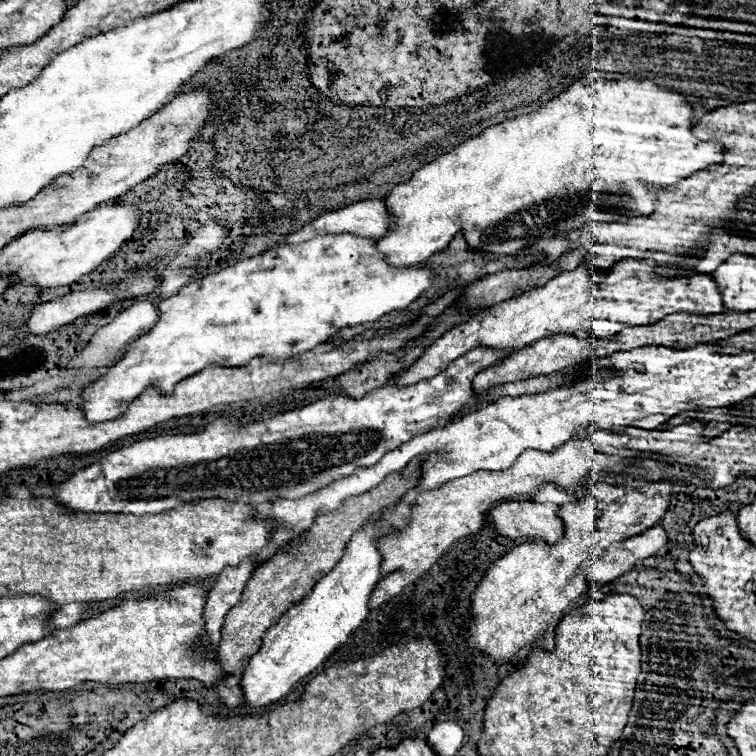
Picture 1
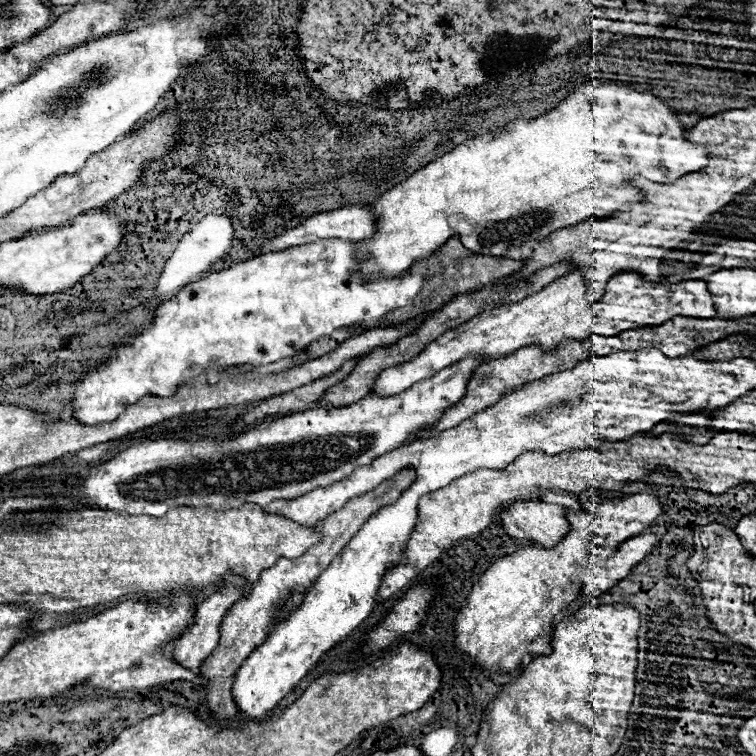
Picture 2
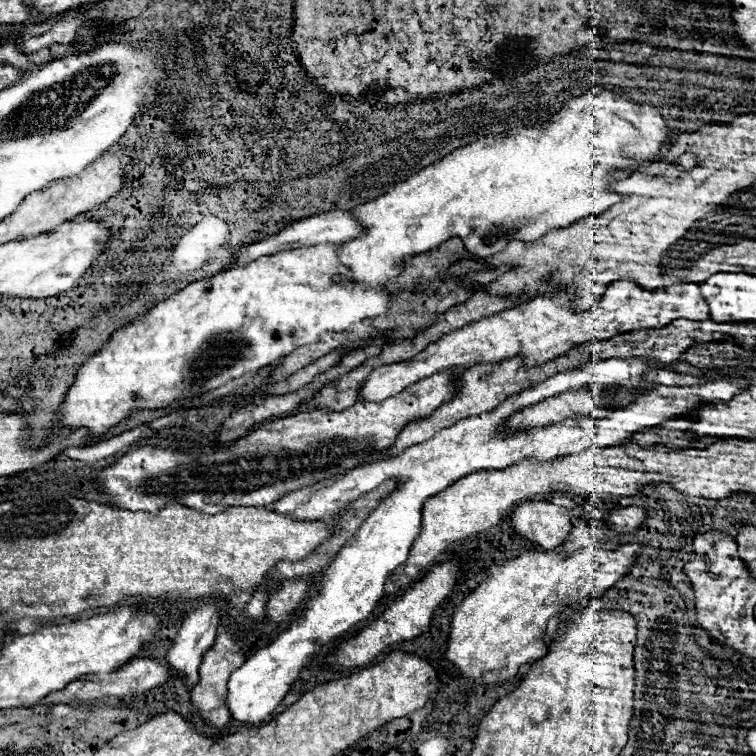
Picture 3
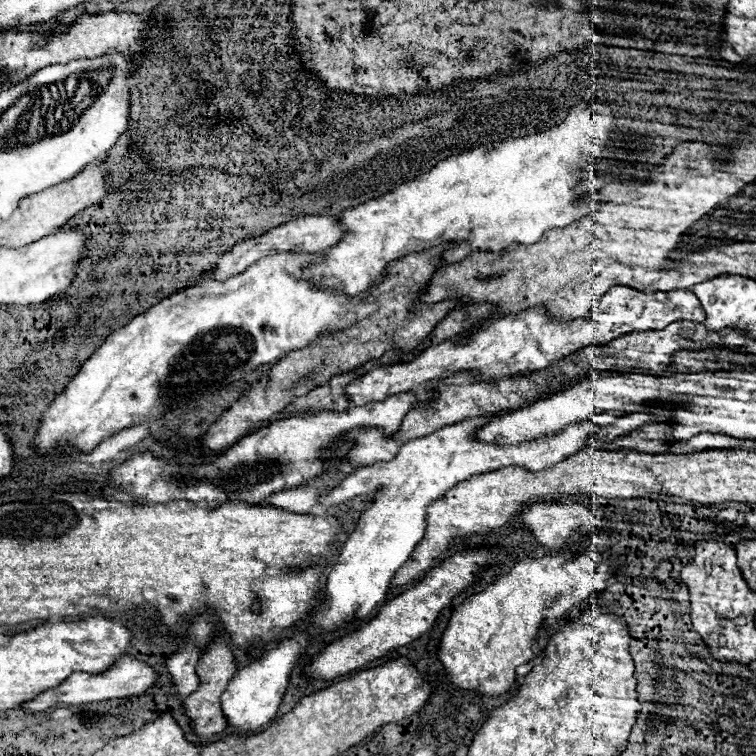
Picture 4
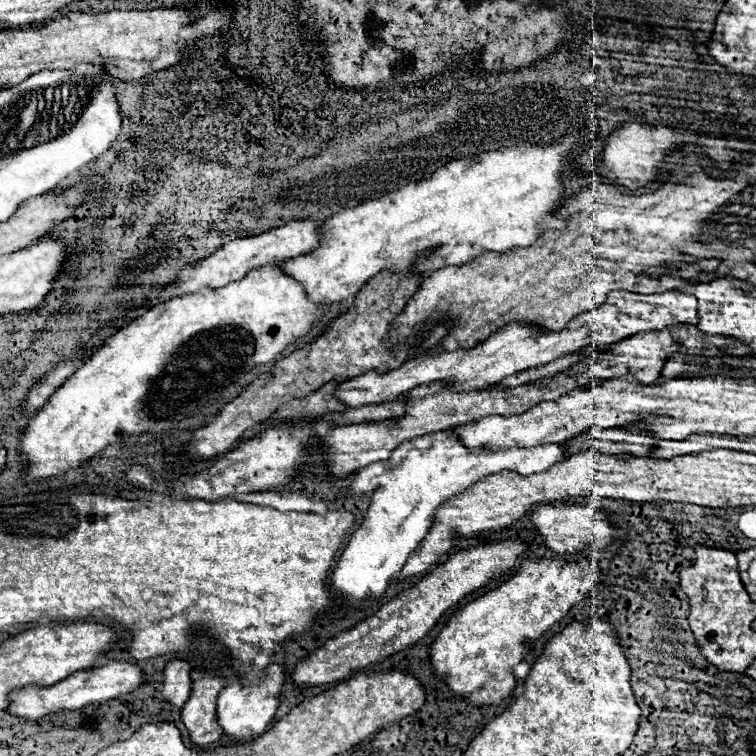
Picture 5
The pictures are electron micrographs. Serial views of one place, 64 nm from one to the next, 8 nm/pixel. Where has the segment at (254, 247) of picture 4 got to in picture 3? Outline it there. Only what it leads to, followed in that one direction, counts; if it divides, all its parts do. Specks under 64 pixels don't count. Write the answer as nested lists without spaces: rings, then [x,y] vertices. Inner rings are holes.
[[[336,210],[336,212],[326,212],[326,214],[318,214],[318,216],[308,216],[306,220],[298,220],[286,228],[282,228],[278,234],[272,234],[272,236],[266,236],[262,242],[256,242],[256,244],[250,244],[246,246],[244,250],[240,250],[238,254],[234,254],[234,260],[226,266],[226,270],[230,268],[240,268],[248,262],[254,262],[258,260],[260,256],[270,256],[270,254],[276,254],[276,252],[282,252],[282,250],[294,250],[294,248],[304,248],[304,246],[318,246],[318,244],[342,244],[342,242],[348,242],[352,240],[354,236],[360,236],[362,234],[362,228],[358,226],[358,222],[350,216],[348,210]]]

